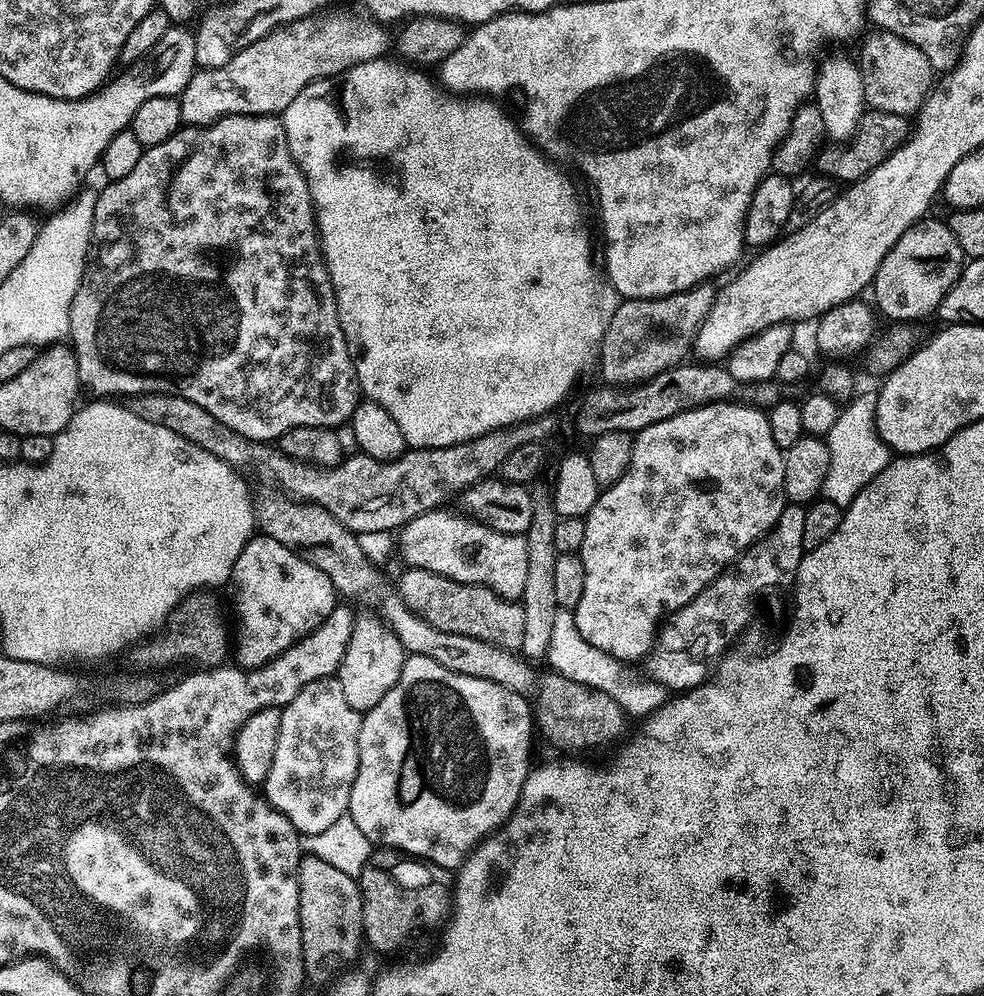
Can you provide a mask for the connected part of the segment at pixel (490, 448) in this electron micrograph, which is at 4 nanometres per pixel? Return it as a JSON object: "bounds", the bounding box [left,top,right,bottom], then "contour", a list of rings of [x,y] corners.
{"bounds":[126,392,558,534],"contour":[[[138,392],[127,397],[126,407],[130,412],[138,414],[138,418],[146,418],[146,422],[166,426],[173,436],[181,436],[202,446],[217,456],[221,465],[237,470],[257,468],[273,476],[287,495],[330,510],[330,514],[334,514],[342,526],[357,534],[374,530],[395,533],[424,512],[439,509],[443,500],[451,496],[452,499],[459,497],[461,492],[479,480],[489,479],[499,473],[506,458],[510,458],[518,446],[526,442],[547,441],[547,436],[552,431],[555,433],[558,428],[555,415],[545,414],[487,432],[454,446],[406,450],[390,462],[375,460],[363,454],[348,454],[341,464],[328,467],[294,460],[271,443],[246,438],[230,430],[230,426],[218,422],[218,418],[214,418],[210,410],[198,406],[198,402],[190,402],[190,398],[176,396],[173,392]]]}

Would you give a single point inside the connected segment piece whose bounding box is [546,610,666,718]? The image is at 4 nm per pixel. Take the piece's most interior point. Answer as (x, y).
(569, 654)

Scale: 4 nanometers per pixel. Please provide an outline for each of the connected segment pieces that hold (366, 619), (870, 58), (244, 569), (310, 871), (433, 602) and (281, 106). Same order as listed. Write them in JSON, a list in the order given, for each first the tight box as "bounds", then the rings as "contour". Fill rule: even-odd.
[{"bounds":[338,615,406,714],"contour":[[[379,615],[376,616],[356,616],[350,642],[346,646],[346,654],[342,658],[338,673],[346,702],[350,702],[350,706],[354,706],[354,710],[362,714],[378,706],[378,702],[382,702],[382,698],[390,694],[394,682],[398,682],[402,674],[402,666],[406,659],[402,642],[398,642],[392,625]]]},{"bounds":[858,32,934,118],"contour":[[[870,32],[863,37],[864,45],[860,48],[860,56],[858,55],[865,105],[873,112],[898,114],[905,118],[919,113],[924,99],[934,87],[934,73],[926,54],[893,32]]]},{"bounds":[230,534,338,668],"contour":[[[263,534],[253,535],[238,554],[230,588],[236,591],[234,660],[242,668],[260,668],[312,632],[338,607],[336,587],[294,550]]]},{"bounds":[296,854,364,970],"contour":[[[311,854],[300,857],[300,869],[296,871],[298,886],[298,914],[302,930],[302,954],[305,969],[312,970],[327,962],[331,956],[352,956],[359,950],[364,940],[364,922],[362,918],[362,894],[357,877],[344,874],[337,867],[322,858]]]},{"bounds":[398,567,525,650],"contour":[[[405,567],[403,571],[404,573],[400,576],[398,595],[413,614],[420,616],[430,626],[434,626],[438,630],[449,632],[450,634],[466,634],[470,638],[482,638],[486,642],[494,642],[503,648],[520,650],[522,636],[525,633],[525,615],[520,602],[503,600],[498,593],[486,586],[451,580],[442,574],[434,574],[425,568]]]},{"bounds":[180,10,390,126],"contour":[[[321,10],[313,12],[311,16],[303,16],[289,24],[281,24],[279,28],[260,36],[258,42],[246,46],[226,66],[200,68],[190,78],[190,82],[180,93],[182,118],[188,126],[211,124],[222,116],[276,116],[283,114],[286,106],[298,98],[298,94],[316,80],[325,80],[327,76],[339,77],[349,68],[358,66],[362,62],[381,59],[384,52],[390,48],[390,36],[383,28],[381,21],[376,18],[367,20],[356,12],[332,12]]]}]

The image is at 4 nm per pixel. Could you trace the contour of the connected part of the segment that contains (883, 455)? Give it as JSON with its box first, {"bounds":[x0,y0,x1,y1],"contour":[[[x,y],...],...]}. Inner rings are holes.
{"bounds":[823,391,890,510],"contour":[[[861,391],[843,405],[838,414],[838,422],[829,430],[826,437],[830,450],[830,470],[826,470],[823,499],[834,502],[841,510],[848,507],[860,491],[865,488],[882,470],[886,470],[890,459],[890,449],[876,429],[878,402],[876,392]]]}

